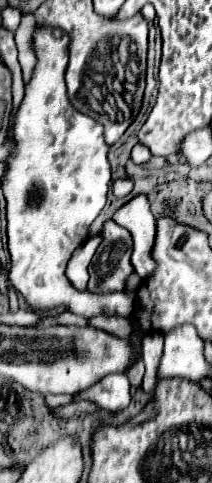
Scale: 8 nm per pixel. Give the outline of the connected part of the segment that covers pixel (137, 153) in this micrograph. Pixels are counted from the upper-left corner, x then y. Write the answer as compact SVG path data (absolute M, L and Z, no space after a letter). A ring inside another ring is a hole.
M135 144L135 146L133 146L131 160L133 160L135 164L145 164L145 162L149 162L149 158L151 158L151 152L149 152L149 148L145 148L143 144Z

